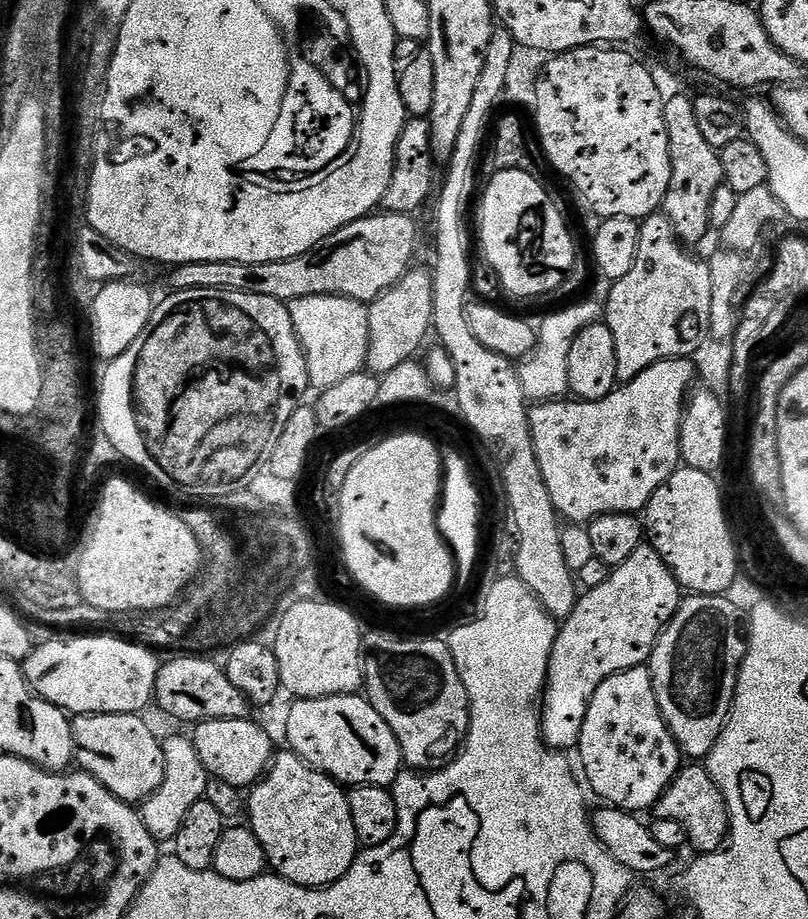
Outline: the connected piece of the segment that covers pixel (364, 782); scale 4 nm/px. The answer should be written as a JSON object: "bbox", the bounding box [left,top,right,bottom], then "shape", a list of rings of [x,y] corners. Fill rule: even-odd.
{"bbox":[287,694,404,788],"shape":[[[360,694],[297,699],[288,712],[287,747],[312,768],[325,772],[341,786],[388,788],[402,771],[404,755],[394,730]]]}

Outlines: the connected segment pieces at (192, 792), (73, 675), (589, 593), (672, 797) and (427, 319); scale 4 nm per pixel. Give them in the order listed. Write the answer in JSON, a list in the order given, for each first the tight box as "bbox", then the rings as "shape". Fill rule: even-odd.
[{"bbox":[138,736,210,842],"shape":[[[164,736],[164,781],[149,800],[139,805],[138,811],[142,822],[146,822],[146,830],[158,842],[175,841],[178,830],[182,830],[182,822],[186,822],[186,814],[190,814],[193,806],[208,794],[210,779],[206,766],[202,766],[202,758],[198,758],[198,750],[194,742],[185,736]]]},{"bbox":[23,634,161,714],"shape":[[[115,634],[48,640],[45,644],[37,643],[23,661],[24,678],[39,699],[49,700],[69,714],[140,714],[148,703],[153,703],[161,666],[148,648],[151,647]]]},{"bbox":[542,542,682,750],"shape":[[[645,542],[634,550],[634,558],[626,558],[622,566],[611,569],[602,586],[587,589],[577,599],[574,610],[559,625],[556,641],[552,647],[552,657],[548,667],[548,684],[544,688],[542,705],[542,727],[544,742],[557,750],[575,749],[580,742],[582,722],[586,722],[586,710],[602,682],[622,670],[630,670],[647,665],[652,658],[656,643],[664,628],[674,618],[682,599],[682,589],[674,574],[662,562],[658,550]]]},{"bbox":[654,762,730,853],"shape":[[[692,762],[681,767],[680,773],[670,782],[670,786],[658,798],[654,809],[657,820],[673,820],[682,822],[688,835],[688,844],[697,848],[697,853],[719,852],[724,847],[730,833],[729,809],[722,790],[710,778],[707,767],[700,762]]]},{"bbox":[367,267,432,378],"shape":[[[413,267],[390,290],[367,305],[370,342],[367,371],[383,378],[394,366],[413,359],[420,343],[430,336],[432,328],[432,274],[427,267]]]}]

